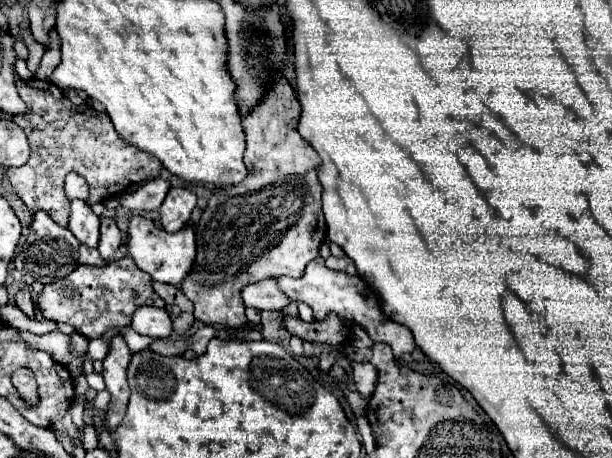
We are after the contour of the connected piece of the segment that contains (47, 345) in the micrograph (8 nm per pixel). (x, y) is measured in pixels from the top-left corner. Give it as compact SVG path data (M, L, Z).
M26 330L20 332L22 334L22 340L26 340L30 346L34 348L40 348L44 352L48 352L54 360L58 360L62 366L68 366L70 364L70 356L72 356L72 348L70 348L70 336L62 334L62 332L50 332L50 334L44 334L44 336L34 336Z

